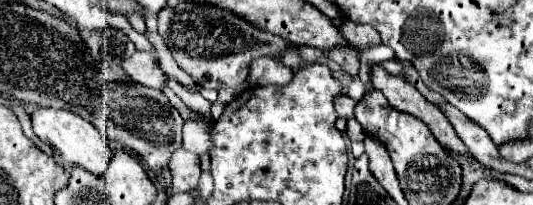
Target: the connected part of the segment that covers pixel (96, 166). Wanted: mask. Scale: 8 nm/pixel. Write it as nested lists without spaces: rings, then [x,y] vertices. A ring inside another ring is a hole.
[[[36,108],[34,112],[30,112],[32,118],[32,128],[34,134],[46,142],[54,154],[58,154],[62,160],[70,162],[70,164],[78,164],[84,170],[96,174],[96,176],[104,176],[108,160],[110,160],[110,146],[106,144],[104,136],[84,118],[80,118],[78,114],[66,112],[66,110],[54,110],[54,108]]]

